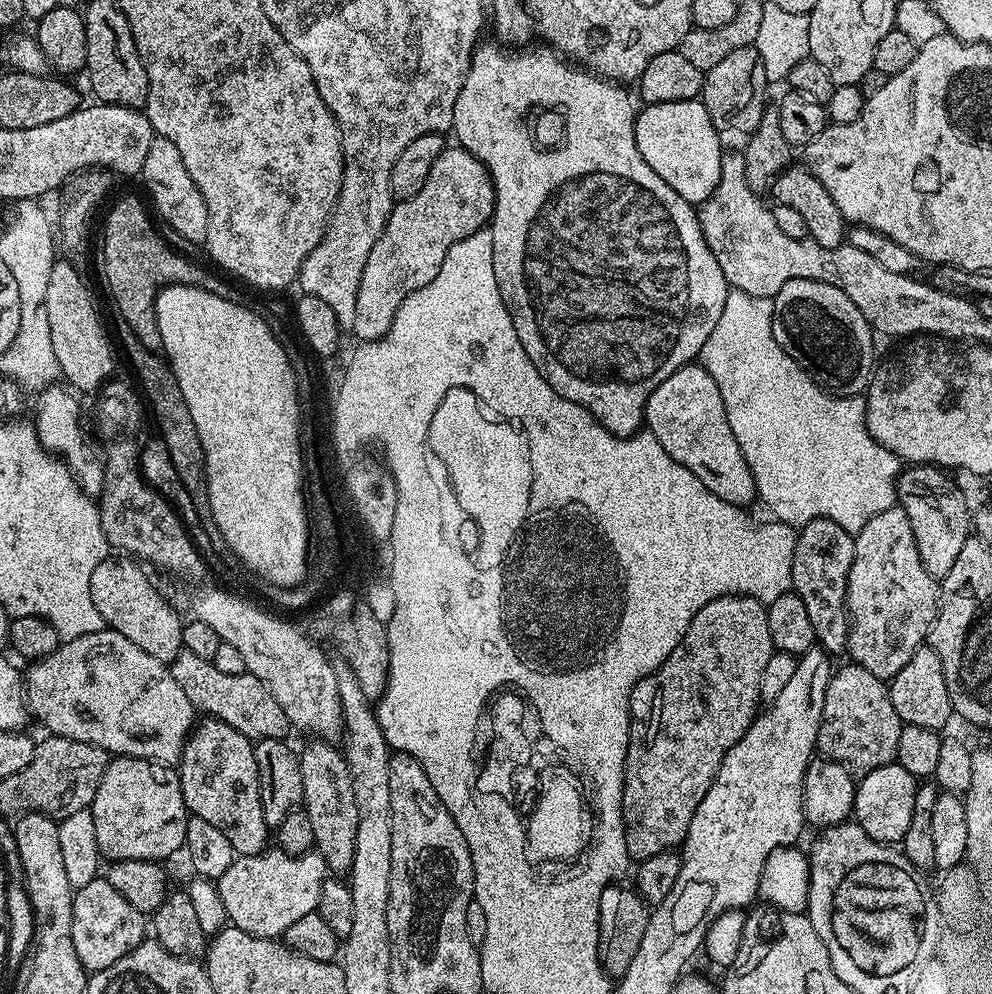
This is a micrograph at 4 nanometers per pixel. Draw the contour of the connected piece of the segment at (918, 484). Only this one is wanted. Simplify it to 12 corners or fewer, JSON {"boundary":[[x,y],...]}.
{"boundary":[[947,471],[896,480],[922,566],[950,574],[970,538],[970,507]]}

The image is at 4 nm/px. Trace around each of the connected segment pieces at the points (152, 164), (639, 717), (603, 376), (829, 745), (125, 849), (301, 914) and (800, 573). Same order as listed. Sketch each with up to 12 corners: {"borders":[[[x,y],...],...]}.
{"borders":[[[156,136],[142,171],[155,215],[192,244],[206,202],[174,142]],[[719,596],[630,694],[633,861],[683,845],[758,715],[767,607]],[[477,43],[522,350],[635,436],[729,282],[627,87]],[[855,662],[826,686],[816,747],[853,777],[895,761],[902,721]],[[109,763],[90,809],[101,857],[184,848],[189,811],[172,766]],[[275,846],[215,881],[231,927],[274,940],[317,911],[328,863]],[[818,518],[796,537],[791,591],[818,644],[848,647],[855,535]]]}

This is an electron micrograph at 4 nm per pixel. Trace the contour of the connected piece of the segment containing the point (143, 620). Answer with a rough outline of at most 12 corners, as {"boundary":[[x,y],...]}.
{"boundary":[[135,559],[90,576],[107,627],[157,660],[183,651],[183,621]]}

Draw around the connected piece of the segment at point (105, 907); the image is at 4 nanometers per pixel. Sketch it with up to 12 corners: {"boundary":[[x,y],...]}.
{"boundary":[[107,878],[72,897],[74,950],[101,972],[146,939]]}

